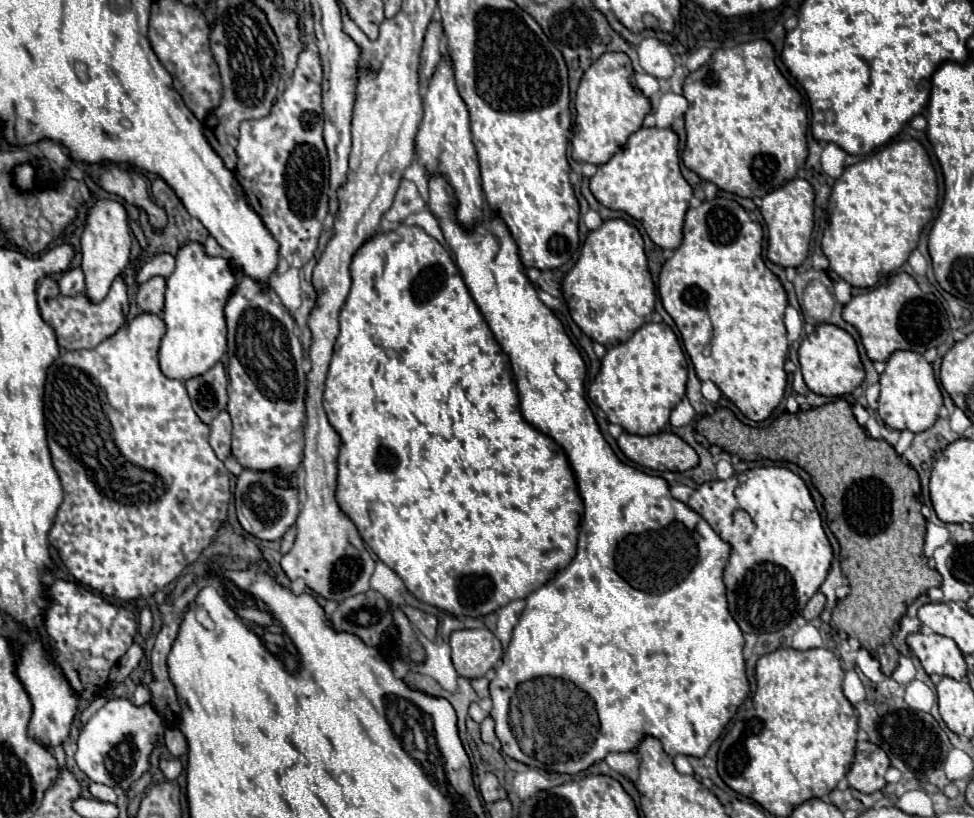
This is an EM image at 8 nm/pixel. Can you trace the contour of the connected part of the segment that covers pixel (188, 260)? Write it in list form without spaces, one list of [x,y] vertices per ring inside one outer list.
[[[190,242],[178,250],[176,256],[176,270],[170,278],[166,278],[166,300],[164,300],[164,314],[162,320],[166,324],[166,334],[160,344],[160,370],[170,380],[186,382],[190,378],[202,376],[208,372],[216,362],[222,360],[226,352],[226,322],[224,322],[224,304],[234,290],[236,284],[236,268],[224,258],[210,258],[204,254],[202,244]]]

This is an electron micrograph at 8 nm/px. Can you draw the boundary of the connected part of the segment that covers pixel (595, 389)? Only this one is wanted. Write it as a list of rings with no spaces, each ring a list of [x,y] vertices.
[[[650,322],[638,328],[628,342],[606,352],[588,397],[606,412],[610,423],[622,426],[630,434],[648,436],[666,428],[670,410],[684,398],[686,378],[686,358],[676,334],[664,322]]]

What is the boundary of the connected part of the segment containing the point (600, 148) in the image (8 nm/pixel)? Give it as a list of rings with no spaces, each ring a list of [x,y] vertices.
[[[606,52],[582,76],[576,98],[576,122],[572,136],[572,158],[576,162],[604,164],[634,134],[650,112],[650,100],[636,88],[630,58],[624,52]]]

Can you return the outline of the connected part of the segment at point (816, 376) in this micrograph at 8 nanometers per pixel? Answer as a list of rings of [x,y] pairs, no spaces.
[[[818,324],[814,332],[802,340],[798,350],[798,362],[800,362],[806,386],[820,396],[838,398],[838,396],[850,394],[864,380],[864,368],[862,368],[854,338],[846,330],[832,324]]]

